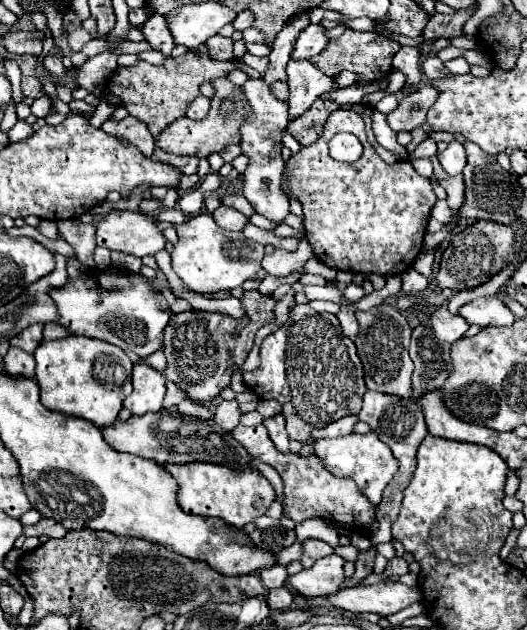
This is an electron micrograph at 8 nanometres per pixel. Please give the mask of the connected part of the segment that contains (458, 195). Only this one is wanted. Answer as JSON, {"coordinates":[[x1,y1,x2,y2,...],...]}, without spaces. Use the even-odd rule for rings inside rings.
{"coordinates":[[433,156,431,162,433,162,433,174,435,174,435,178,437,178,439,184,447,190,447,204,449,204,449,208,451,208,451,212,453,212,453,222,459,222,459,208,461,208,461,204,465,202,463,176,461,176,461,174,459,174,459,176,449,176,449,174,441,168,437,156]]}

